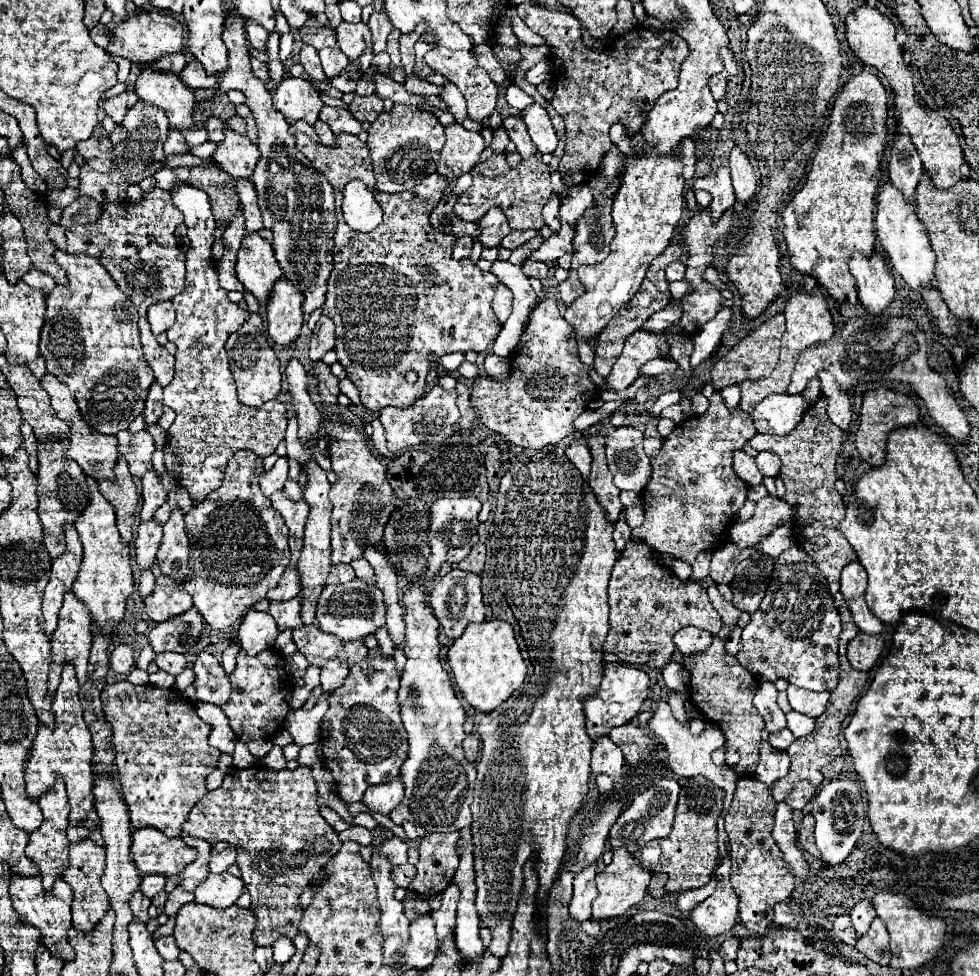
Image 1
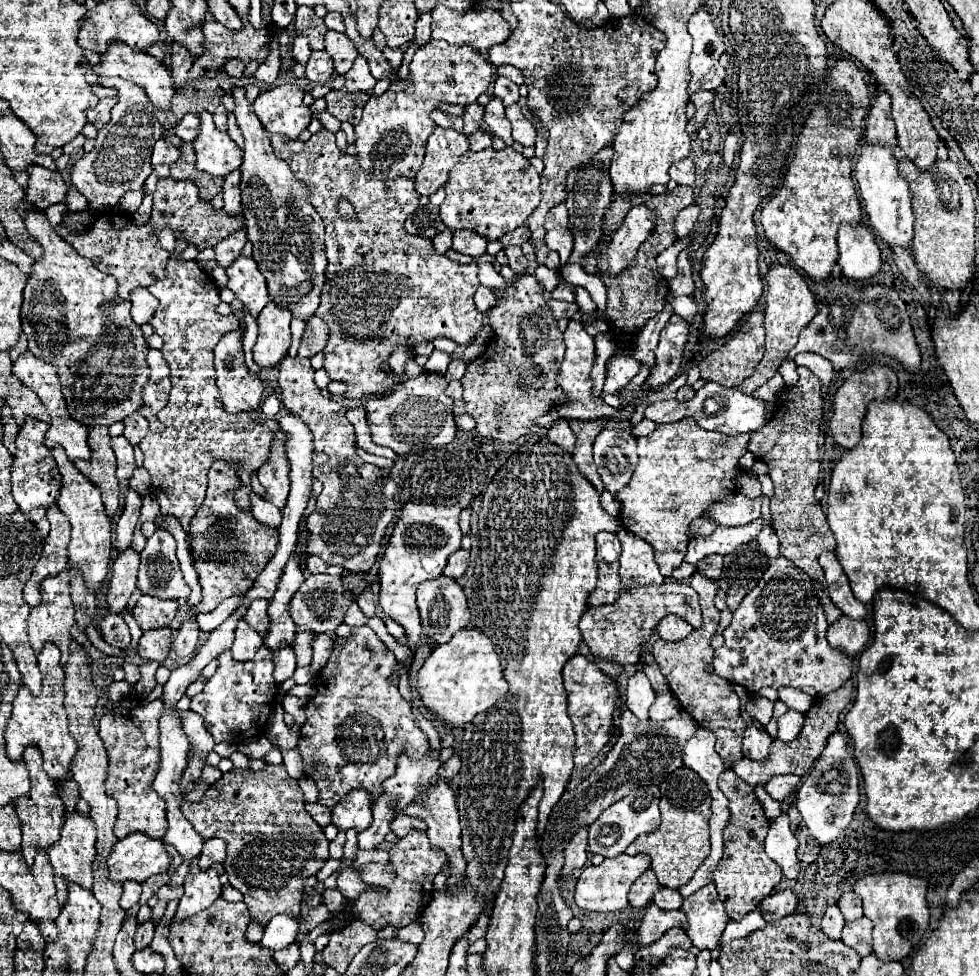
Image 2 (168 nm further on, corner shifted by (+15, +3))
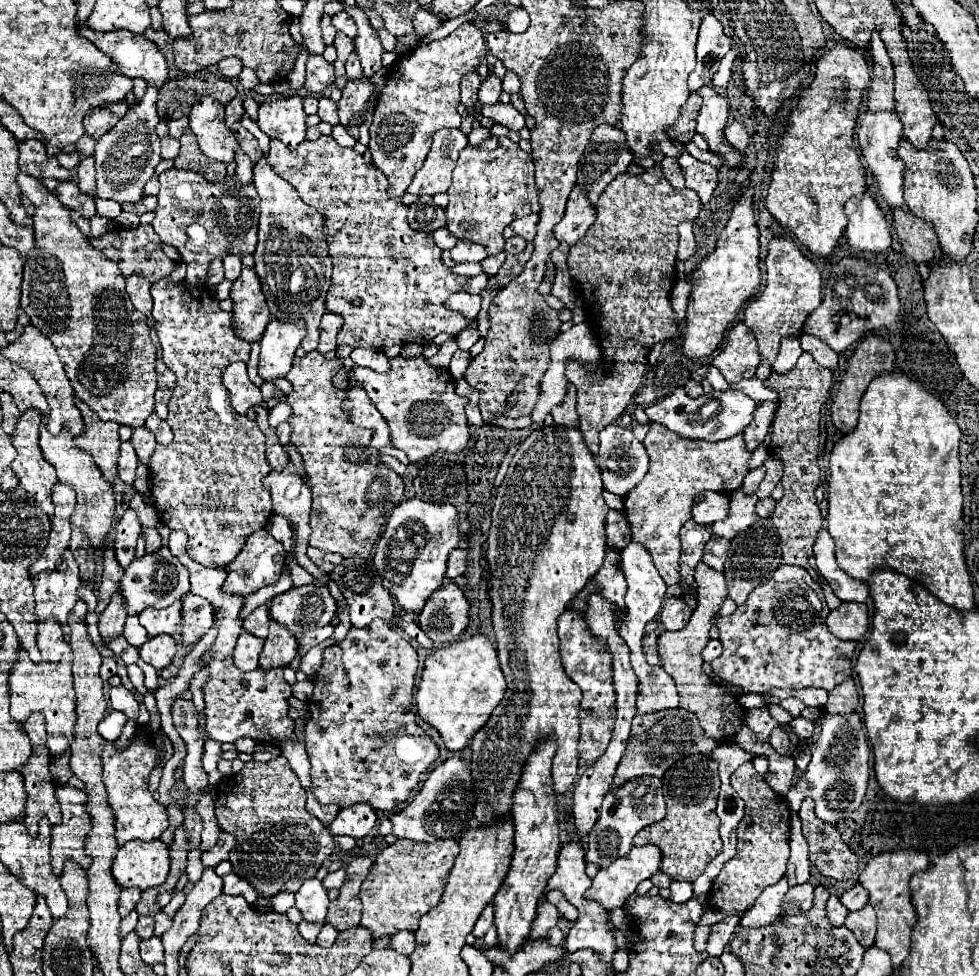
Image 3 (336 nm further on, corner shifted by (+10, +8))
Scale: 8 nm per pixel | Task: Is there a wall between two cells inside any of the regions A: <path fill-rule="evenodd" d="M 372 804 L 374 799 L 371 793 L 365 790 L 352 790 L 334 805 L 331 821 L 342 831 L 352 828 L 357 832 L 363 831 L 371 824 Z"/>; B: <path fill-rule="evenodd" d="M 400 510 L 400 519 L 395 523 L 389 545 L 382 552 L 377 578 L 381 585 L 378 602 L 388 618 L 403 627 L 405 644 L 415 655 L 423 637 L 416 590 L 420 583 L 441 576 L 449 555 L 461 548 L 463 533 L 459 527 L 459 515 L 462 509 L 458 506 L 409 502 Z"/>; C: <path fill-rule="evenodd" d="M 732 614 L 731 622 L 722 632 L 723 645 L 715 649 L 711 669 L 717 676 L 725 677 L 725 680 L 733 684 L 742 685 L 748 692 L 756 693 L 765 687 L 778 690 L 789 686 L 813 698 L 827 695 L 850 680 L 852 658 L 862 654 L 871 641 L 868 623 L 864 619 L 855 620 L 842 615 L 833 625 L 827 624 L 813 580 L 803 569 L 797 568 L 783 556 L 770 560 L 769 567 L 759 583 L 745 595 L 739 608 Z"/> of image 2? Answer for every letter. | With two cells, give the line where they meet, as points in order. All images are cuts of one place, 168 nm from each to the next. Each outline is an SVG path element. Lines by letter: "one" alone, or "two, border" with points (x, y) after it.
A: one
B: one
C: two, border (830, 625), (826, 631), (826, 640), (833, 647), (838, 648), (851, 658)

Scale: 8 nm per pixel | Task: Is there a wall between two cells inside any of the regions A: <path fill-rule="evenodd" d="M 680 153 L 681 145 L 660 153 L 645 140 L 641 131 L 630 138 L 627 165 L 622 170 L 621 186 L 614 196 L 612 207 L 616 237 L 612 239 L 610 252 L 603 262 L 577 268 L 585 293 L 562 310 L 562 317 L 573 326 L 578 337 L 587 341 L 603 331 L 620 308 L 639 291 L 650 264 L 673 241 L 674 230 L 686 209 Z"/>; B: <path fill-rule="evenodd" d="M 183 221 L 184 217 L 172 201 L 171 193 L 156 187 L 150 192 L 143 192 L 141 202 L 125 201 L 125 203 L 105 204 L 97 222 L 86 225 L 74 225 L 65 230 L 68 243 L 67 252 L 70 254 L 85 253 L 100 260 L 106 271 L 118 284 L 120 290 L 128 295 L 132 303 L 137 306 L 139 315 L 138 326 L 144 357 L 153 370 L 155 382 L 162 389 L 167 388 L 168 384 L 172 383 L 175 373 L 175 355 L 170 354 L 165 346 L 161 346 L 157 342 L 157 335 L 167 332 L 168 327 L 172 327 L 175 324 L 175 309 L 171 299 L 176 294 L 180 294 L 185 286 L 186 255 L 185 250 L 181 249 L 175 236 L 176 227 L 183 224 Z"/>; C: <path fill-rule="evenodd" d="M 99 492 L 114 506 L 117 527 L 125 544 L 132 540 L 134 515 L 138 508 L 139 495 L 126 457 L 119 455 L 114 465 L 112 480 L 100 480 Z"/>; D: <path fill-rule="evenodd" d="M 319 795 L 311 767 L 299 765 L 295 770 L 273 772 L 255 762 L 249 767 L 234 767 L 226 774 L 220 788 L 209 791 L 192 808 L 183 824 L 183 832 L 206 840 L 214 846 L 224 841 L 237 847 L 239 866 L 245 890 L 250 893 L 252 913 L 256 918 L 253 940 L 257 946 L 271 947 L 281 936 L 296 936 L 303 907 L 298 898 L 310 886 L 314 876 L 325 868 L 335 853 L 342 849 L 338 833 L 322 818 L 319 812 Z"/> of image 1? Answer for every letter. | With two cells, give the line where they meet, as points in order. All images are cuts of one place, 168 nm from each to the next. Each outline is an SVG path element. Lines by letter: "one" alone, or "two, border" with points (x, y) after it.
A: one
B: two, border (170, 300), (156, 301), (147, 310), (146, 318), (149, 328), (156, 335)
C: one
D: one

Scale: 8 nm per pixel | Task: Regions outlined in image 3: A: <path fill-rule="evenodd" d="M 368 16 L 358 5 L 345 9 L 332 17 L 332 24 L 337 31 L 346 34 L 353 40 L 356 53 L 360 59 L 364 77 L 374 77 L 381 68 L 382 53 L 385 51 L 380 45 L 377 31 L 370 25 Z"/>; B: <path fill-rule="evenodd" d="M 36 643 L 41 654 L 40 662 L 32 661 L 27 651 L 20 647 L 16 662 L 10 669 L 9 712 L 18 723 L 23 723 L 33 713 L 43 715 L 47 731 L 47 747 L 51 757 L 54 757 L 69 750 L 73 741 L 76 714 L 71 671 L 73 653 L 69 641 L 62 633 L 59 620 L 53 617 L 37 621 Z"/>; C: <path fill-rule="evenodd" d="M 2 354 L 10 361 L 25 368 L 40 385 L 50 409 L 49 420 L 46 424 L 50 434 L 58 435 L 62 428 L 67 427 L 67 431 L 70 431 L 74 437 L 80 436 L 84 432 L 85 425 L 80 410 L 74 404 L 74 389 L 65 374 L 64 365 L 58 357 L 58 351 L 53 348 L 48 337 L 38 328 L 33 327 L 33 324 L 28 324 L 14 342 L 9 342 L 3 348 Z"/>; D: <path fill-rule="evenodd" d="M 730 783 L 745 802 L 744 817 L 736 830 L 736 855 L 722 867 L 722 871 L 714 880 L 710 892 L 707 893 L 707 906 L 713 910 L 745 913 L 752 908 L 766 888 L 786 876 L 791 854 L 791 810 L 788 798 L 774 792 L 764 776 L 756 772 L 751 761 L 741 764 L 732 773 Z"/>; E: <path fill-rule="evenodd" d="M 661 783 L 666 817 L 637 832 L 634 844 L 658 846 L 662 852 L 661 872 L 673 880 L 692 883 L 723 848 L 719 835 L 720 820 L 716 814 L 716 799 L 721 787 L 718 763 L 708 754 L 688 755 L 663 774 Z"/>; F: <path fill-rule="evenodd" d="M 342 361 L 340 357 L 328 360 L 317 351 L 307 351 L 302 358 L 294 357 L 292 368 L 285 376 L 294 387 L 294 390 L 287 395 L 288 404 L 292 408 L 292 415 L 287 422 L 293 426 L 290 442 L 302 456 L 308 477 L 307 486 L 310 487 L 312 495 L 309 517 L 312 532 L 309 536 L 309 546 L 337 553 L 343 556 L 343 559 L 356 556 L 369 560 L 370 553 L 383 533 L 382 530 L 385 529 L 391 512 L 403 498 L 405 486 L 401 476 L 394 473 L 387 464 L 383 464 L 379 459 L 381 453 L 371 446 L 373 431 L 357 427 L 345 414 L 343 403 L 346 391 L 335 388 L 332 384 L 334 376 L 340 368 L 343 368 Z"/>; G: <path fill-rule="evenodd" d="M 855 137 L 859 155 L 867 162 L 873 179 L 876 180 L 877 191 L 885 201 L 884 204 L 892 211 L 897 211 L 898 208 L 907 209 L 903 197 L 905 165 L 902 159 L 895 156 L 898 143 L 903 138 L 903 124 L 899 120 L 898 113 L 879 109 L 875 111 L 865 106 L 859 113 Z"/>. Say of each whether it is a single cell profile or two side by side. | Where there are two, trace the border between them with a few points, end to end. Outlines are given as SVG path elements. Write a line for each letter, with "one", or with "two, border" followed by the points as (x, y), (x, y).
A: two, border (344, 9), (349, 13), (356, 27), (354, 40)
B: one
C: one
D: one
E: one
F: one
G: one

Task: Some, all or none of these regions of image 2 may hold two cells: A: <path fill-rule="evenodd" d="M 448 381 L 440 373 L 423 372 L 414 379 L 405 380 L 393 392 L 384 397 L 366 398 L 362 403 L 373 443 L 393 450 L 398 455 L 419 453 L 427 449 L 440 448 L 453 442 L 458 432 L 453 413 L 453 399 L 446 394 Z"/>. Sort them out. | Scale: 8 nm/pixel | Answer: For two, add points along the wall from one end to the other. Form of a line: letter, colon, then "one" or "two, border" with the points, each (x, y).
A: one

